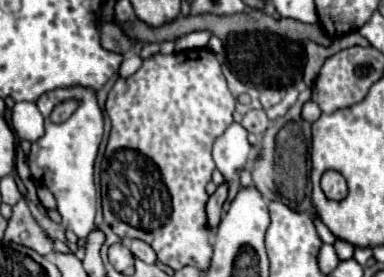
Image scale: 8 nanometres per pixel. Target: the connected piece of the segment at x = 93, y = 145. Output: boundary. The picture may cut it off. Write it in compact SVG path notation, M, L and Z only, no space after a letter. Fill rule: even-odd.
M70 86L64 90L50 90L48 94L42 94L36 100L36 104L42 116L46 118L46 134L32 144L32 150L28 156L30 172L38 180L38 184L46 186L54 194L56 208L62 216L62 224L68 230L72 230L80 240L86 240L86 236L95 227L98 191L94 182L94 163L100 142L102 142L102 128L104 128L104 116L98 106L96 92L84 86ZM68 98L82 100L82 104L66 122L62 124L50 122L48 116L52 108Z

